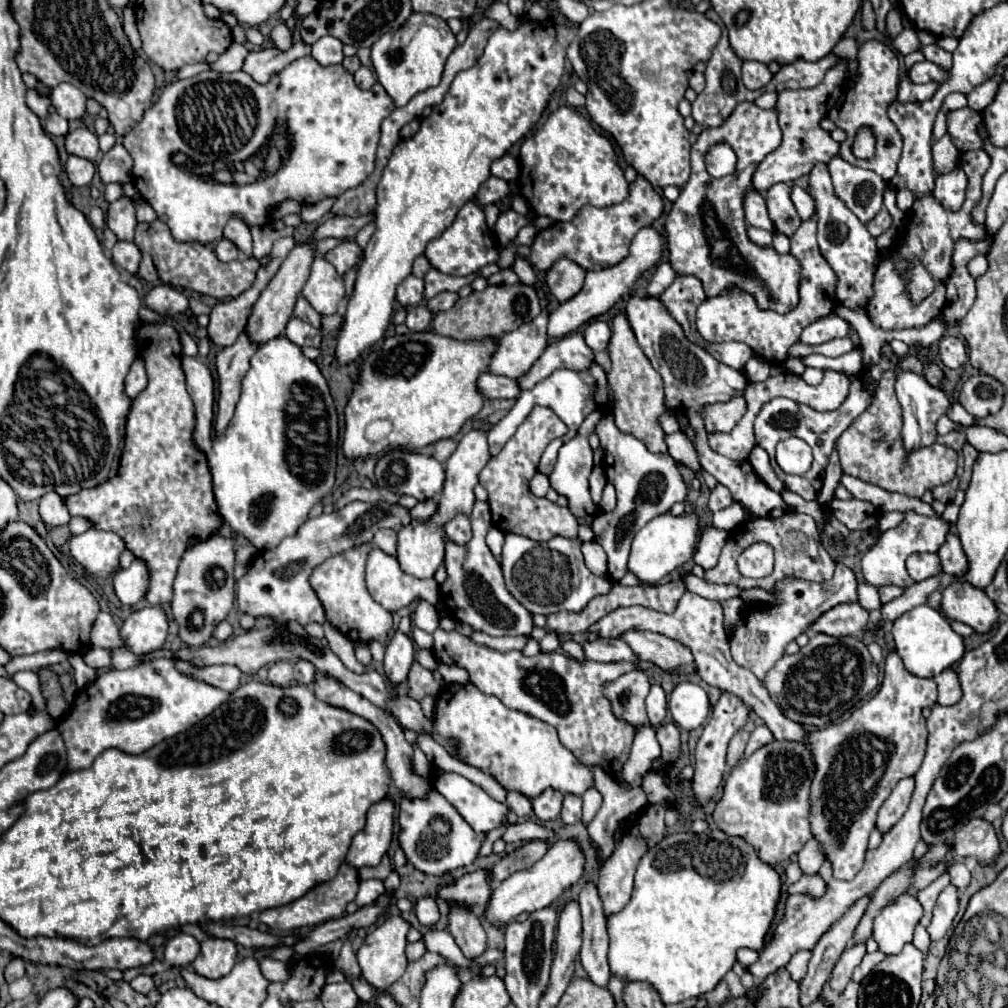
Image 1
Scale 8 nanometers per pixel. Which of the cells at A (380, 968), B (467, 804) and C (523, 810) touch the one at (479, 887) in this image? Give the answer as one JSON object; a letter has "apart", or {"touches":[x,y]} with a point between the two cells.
{"A":"apart","B":"apart","C":"apart"}

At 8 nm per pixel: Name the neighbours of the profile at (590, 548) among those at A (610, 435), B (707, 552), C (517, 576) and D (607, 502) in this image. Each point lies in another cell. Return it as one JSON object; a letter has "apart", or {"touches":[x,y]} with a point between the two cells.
{"A":{"touches":[604,552]},"B":"apart","C":{"touches":[587,566]},"D":"apart"}

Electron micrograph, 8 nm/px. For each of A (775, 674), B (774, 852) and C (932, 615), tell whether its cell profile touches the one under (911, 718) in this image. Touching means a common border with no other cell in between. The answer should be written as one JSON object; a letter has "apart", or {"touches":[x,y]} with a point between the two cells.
{"A":{"touches":[853,708]},"B":{"touches":[811,786]},"C":{"touches":[908,669]}}

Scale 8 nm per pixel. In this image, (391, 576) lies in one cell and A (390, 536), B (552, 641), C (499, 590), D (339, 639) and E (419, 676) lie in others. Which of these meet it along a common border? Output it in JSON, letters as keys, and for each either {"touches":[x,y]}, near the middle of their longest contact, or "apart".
{"A":{"touches":[384,551]},"B":"apart","C":{"touches":[439,596]},"D":"apart","E":"apart"}

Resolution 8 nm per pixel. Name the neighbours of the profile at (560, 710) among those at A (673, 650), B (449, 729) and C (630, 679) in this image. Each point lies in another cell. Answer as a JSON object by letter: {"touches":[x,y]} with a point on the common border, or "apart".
{"A":{"touches":[649,661]},"B":{"touches":[534,718]},"C":{"touches":[611,702]}}

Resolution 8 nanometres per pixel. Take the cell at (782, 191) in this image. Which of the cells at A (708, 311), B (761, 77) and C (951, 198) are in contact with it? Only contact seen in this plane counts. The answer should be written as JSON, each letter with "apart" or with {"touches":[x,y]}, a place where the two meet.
{"A":{"touches":[797,228]},"B":"apart","C":"apart"}

